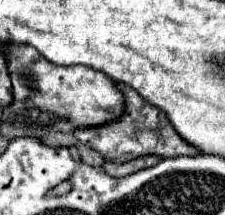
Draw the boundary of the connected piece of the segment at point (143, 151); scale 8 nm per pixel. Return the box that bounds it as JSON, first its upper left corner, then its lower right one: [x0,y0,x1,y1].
[75,85,199,163]

